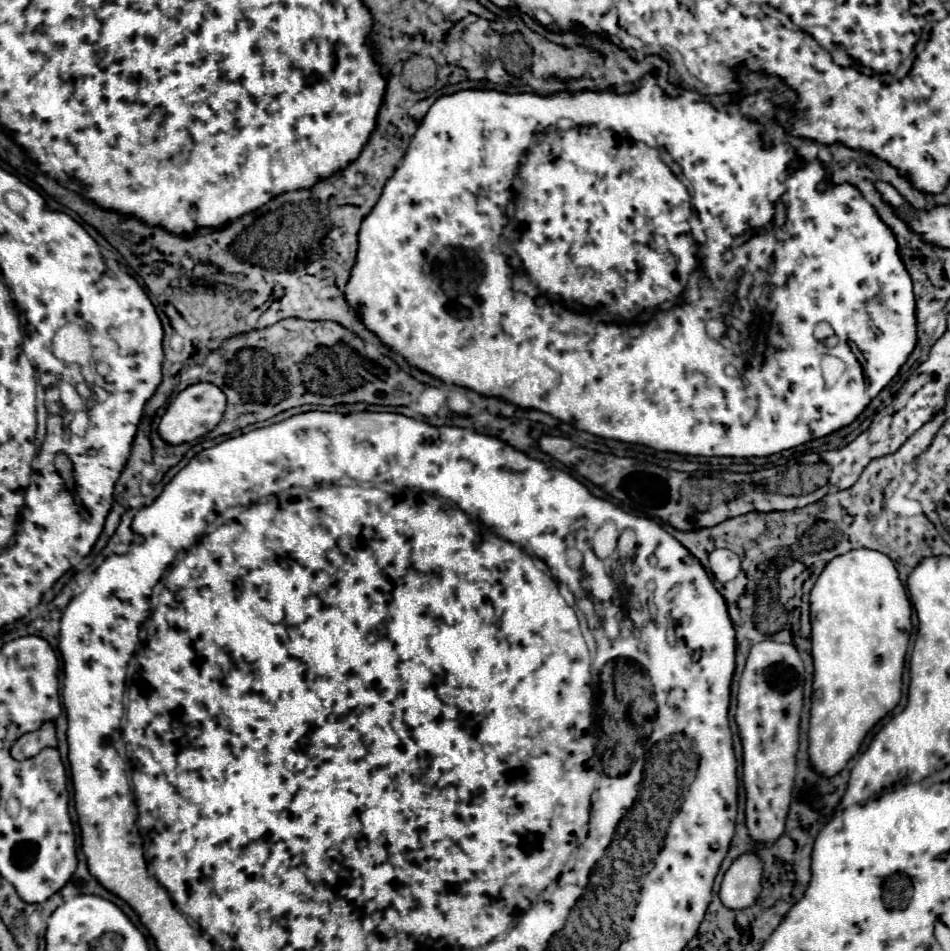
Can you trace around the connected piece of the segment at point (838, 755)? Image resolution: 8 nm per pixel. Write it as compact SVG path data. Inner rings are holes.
M856 548L856 550L850 550L842 556L836 556L834 560L830 560L824 568L824 572L820 574L818 582L814 584L810 592L810 618L811 618L811 642L812 650L811 655L814 658L814 696L812 696L812 710L810 710L810 762L812 766L816 766L816 770L822 774L822 776L834 776L838 774L846 764L848 760L858 752L860 748L860 742L864 740L864 736L868 734L868 730L882 718L886 716L898 702L900 702L900 696L902 696L902 670L904 670L904 658L906 658L906 650L908 650L908 638L910 638L910 632L912 632L912 622L910 622L910 616L912 616L912 606L910 606L910 600L906 596L906 590L898 578L898 570L894 566L894 562L882 554L882 552L876 552L876 550L868 550L868 548Z

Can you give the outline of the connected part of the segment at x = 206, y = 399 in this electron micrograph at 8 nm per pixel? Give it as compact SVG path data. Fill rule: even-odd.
M208 382L188 386L166 408L166 414L162 416L160 426L158 426L158 434L168 444L192 442L192 440L208 434L210 430L214 430L216 424L222 420L224 410L226 410L226 396L224 396L224 392L220 392L220 388L216 388L214 384L208 384Z

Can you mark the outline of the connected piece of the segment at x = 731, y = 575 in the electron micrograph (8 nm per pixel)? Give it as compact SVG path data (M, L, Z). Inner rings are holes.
M716 548L710 552L710 570L718 582L734 580L740 572L740 556L726 548Z

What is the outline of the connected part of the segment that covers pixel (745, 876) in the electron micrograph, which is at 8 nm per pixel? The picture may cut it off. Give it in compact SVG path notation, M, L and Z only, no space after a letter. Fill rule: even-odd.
M758 852L740 854L724 874L718 892L722 904L732 910L750 908L762 892L762 872L764 862Z

